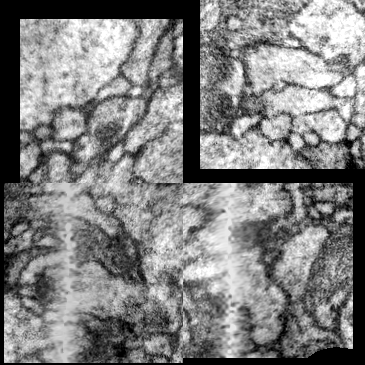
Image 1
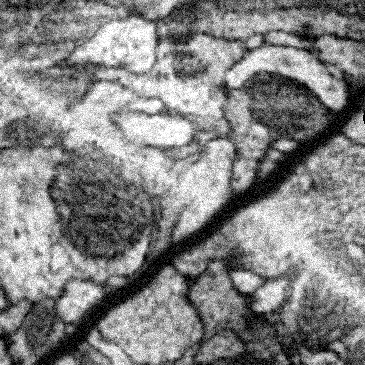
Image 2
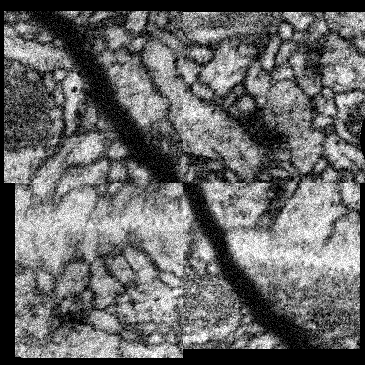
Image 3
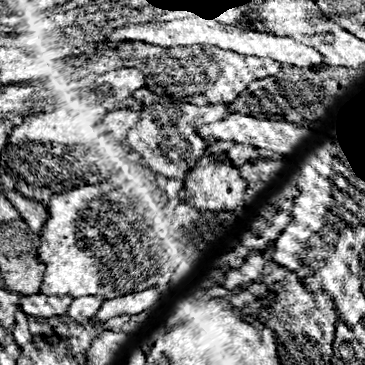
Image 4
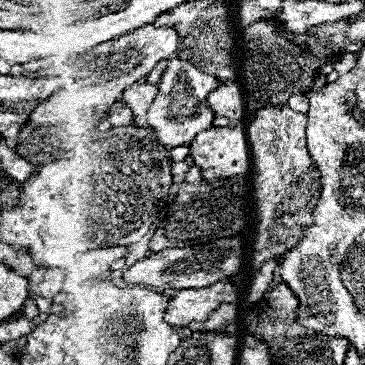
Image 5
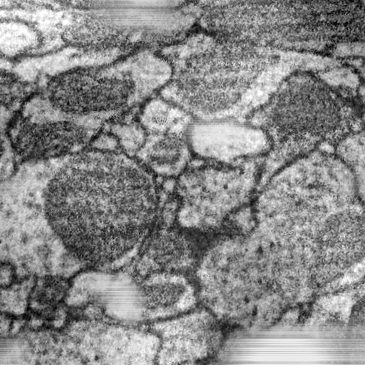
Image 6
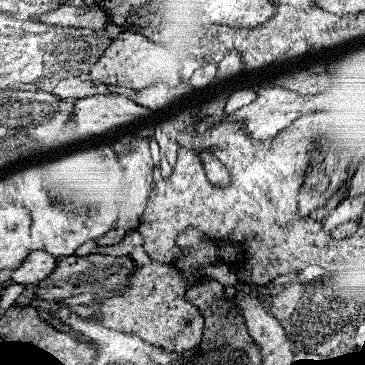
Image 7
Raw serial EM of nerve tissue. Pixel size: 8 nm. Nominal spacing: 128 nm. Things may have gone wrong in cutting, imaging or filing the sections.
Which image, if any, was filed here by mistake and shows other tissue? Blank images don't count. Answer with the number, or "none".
3

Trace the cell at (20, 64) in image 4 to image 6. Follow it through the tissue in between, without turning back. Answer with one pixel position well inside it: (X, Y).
(7, 38)

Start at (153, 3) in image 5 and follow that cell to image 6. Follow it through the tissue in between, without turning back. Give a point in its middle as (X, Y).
(40, 70)

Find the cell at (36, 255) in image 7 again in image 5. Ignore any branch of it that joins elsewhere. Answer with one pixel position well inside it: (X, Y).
(94, 264)

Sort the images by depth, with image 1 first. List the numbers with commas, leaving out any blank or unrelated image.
1, 7, 2, 6, 5, 4

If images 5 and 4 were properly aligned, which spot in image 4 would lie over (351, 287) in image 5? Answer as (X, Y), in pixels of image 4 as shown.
(348, 286)

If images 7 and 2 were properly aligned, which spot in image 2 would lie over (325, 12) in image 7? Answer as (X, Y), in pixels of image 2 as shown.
(303, 6)

